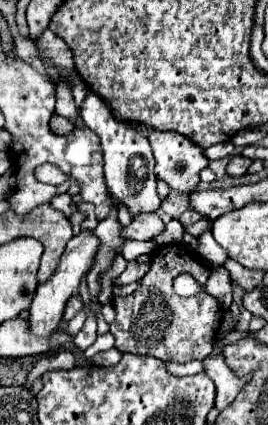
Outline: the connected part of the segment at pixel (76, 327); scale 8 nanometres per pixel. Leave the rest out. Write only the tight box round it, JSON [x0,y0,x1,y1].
[67,308,86,337]

